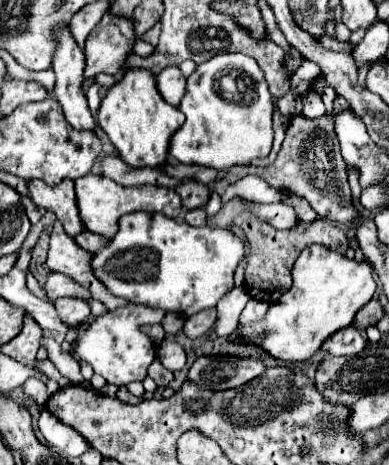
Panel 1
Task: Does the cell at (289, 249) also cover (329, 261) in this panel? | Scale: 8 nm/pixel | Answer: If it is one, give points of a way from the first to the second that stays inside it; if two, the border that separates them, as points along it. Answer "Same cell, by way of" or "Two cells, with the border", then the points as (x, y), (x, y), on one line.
Two cells, with the border (268, 305), (278, 302), (279, 298), (292, 286), (291, 270), (299, 254), (307, 246), (313, 244), (323, 245), (345, 255)

